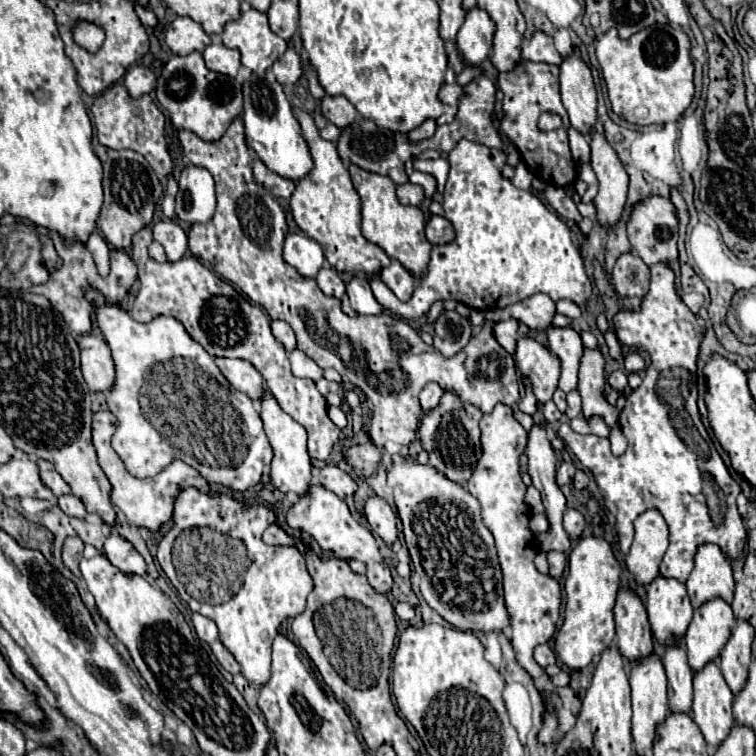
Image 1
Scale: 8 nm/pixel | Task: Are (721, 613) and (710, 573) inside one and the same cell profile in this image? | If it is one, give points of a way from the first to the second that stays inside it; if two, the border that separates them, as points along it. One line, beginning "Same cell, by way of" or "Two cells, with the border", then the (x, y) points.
Two cells, with the border (694, 610), (697, 610), (699, 609), (699, 607), (702, 607), (705, 603), (707, 603), (707, 601), (718, 598), (724, 599), (725, 603), (731, 604)

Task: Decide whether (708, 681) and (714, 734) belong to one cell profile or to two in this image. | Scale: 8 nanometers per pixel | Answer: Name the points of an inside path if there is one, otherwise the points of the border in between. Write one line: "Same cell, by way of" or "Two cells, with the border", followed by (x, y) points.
Same cell, by way of (708, 708)

